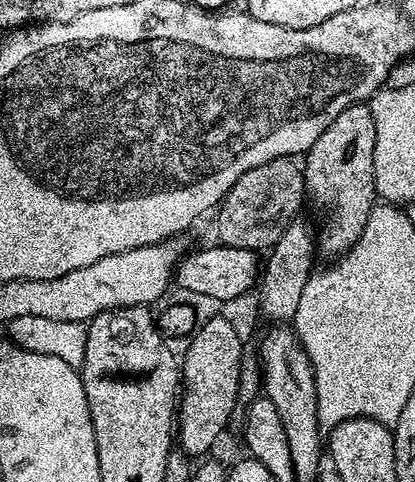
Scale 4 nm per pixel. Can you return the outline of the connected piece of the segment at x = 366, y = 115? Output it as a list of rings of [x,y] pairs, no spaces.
[[[368,103],[352,104],[339,114],[319,138],[310,146],[303,156],[305,173],[305,191],[310,201],[314,200],[328,219],[321,228],[321,236],[316,237],[320,255],[340,258],[359,242],[363,230],[367,226],[367,218],[371,218],[371,210],[378,203],[377,187],[375,186],[375,118],[371,114]]]

